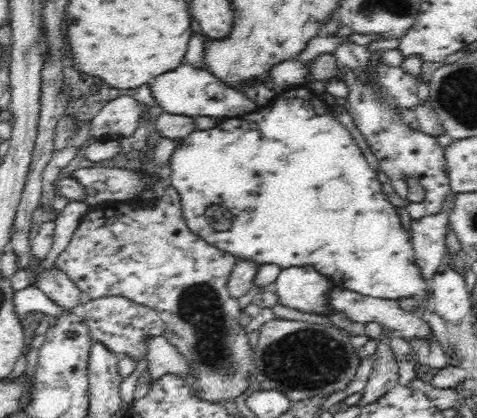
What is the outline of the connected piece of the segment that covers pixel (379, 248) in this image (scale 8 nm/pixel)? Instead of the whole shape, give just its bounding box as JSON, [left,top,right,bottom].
[170,87,433,303]

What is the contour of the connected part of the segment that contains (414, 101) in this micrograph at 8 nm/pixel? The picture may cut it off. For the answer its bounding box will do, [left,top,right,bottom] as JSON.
[337,53,450,218]

